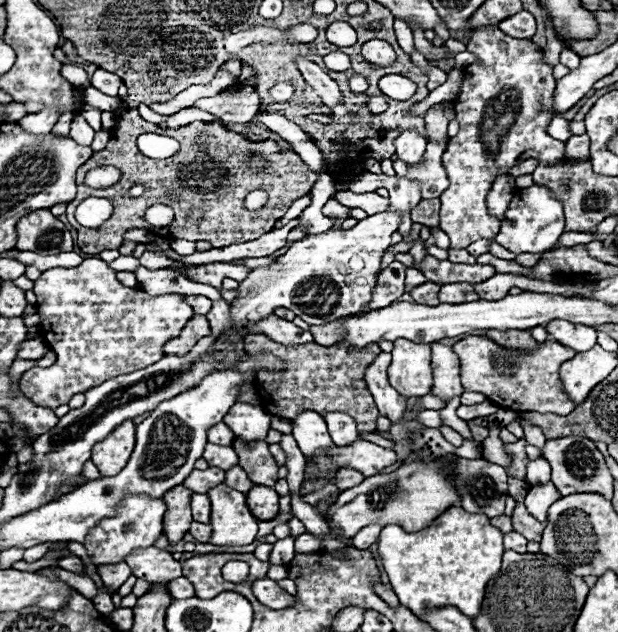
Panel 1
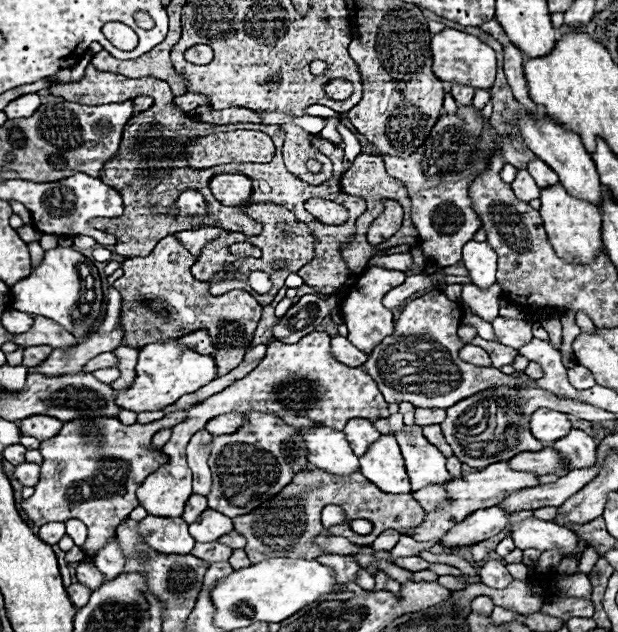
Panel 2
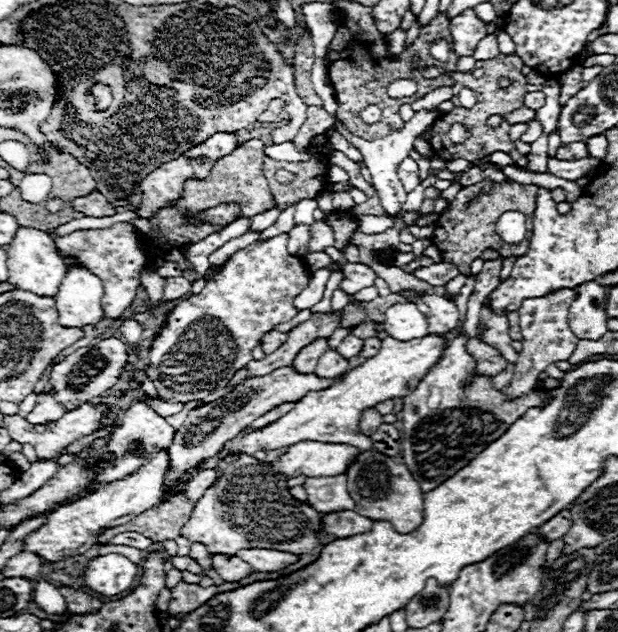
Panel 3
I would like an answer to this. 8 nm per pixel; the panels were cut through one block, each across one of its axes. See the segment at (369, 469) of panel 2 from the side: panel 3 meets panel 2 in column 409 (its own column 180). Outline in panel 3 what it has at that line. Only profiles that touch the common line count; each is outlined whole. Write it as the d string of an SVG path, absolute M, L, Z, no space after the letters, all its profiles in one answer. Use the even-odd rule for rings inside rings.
M434 334L426 336L424 340L408 340L408 342L386 336L382 340L380 352L374 358L368 358L362 366L348 370L330 388L308 392L300 402L296 402L296 408L290 410L288 414L284 414L280 420L276 420L260 430L252 430L248 434L240 432L232 440L228 440L224 444L224 448L214 458L204 460L196 470L192 470L188 476L184 476L178 482L178 486L174 488L174 492L180 494L186 488L188 480L192 476L196 476L198 472L208 470L208 468L218 468L218 464L224 460L224 456L232 454L232 452L252 456L258 450L286 448L290 444L306 442L306 440L332 442L332 444L352 444L360 450L374 448L374 442L368 436L364 436L362 432L358 432L360 414L366 409L384 402L384 400L394 400L394 398L400 398L400 396L406 396L408 392L412 392L416 388L416 384L420 382L420 376L424 376L424 372L428 372L428 368L440 358L442 352L444 352L442 338L434 336Z

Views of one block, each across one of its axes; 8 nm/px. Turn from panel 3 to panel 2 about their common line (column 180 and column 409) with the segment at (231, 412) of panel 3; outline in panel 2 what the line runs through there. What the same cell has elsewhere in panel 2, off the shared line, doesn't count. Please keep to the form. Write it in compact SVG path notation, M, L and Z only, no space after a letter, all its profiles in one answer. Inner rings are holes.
M404 426L394 436L402 448L412 490L422 488L424 484L446 484L450 478L446 456L422 436L422 426Z

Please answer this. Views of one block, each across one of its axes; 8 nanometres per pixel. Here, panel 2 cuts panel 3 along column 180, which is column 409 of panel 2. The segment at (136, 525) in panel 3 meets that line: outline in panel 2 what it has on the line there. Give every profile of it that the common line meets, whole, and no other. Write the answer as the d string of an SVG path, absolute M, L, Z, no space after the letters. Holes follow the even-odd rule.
M312 468L296 472L292 482L278 496L266 500L266 504L260 504L250 514L232 518L232 522L234 530L246 536L246 554L252 564L266 558L316 558L322 554L322 550L314 544L314 536L322 530L320 514L324 506L330 504L340 506L346 512L348 522L360 518L372 522L372 532L366 536L356 534L348 522L330 528L330 532L336 536L346 536L354 544L372 544L384 530L398 530L400 534L406 534L408 528L414 528L424 520L424 510L410 494L390 496L388 492L374 488L374 484L370 484L370 480L366 480L360 472L336 476L320 468Z

